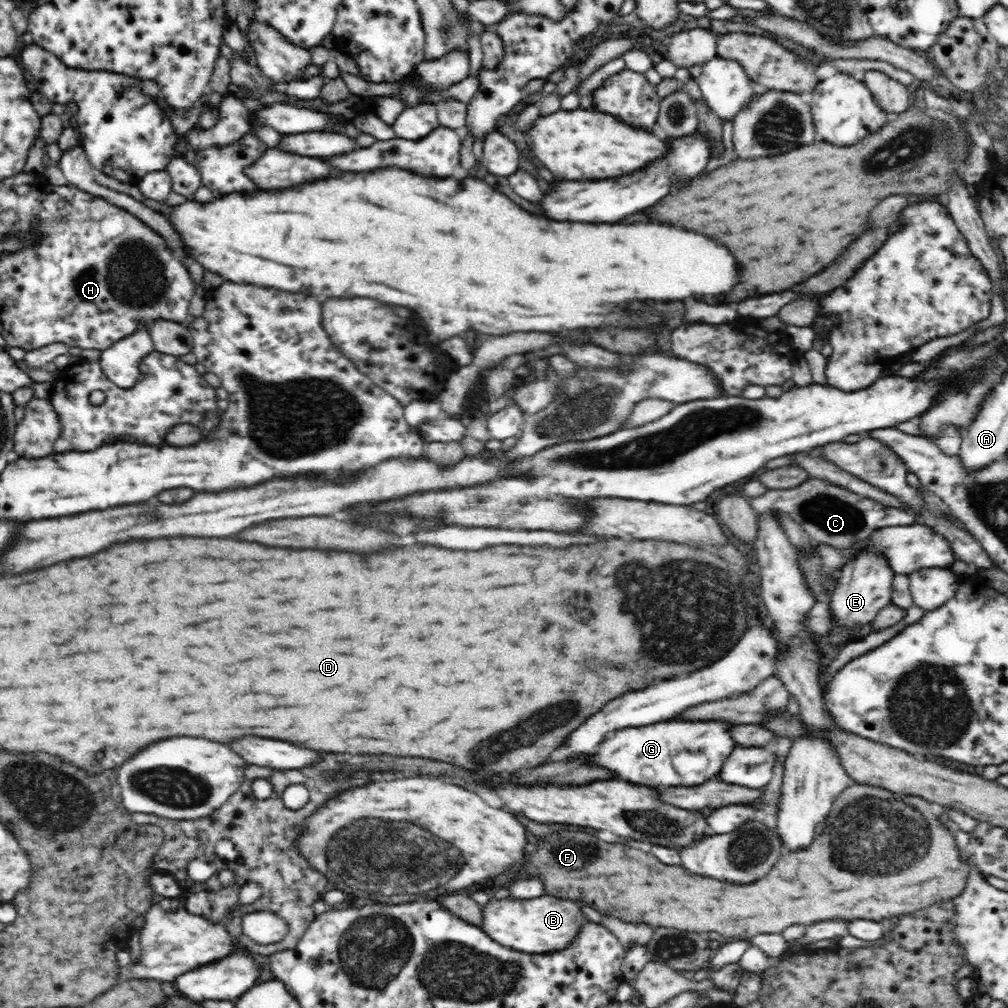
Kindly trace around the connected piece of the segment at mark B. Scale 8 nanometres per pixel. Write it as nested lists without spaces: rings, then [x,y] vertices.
[[[540,896],[530,900],[492,900],[484,906],[482,930],[502,946],[526,954],[542,955],[568,948],[574,936],[582,930],[584,922],[586,916],[574,902],[558,900],[554,896]]]

